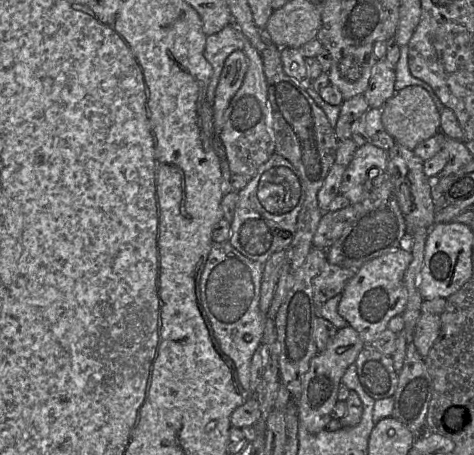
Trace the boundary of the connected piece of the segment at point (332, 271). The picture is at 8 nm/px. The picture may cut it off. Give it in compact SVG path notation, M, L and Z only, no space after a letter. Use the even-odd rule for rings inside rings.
M327 262L312 282L315 305L320 308L329 299L341 294L354 274L355 271Z

